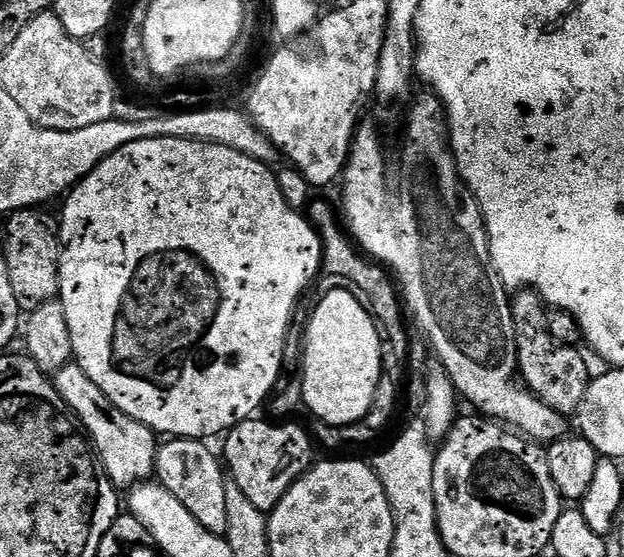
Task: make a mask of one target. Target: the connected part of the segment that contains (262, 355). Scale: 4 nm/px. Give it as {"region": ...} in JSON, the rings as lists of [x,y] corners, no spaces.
{"region":[[[151,138],[150,140],[140,140],[131,142],[115,154],[111,154],[103,162],[91,170],[79,183],[73,185],[71,191],[64,197],[65,209],[59,212],[59,223],[61,225],[61,265],[59,266],[59,278],[61,279],[61,290],[59,299],[63,310],[67,310],[67,330],[71,330],[71,346],[73,347],[73,360],[103,390],[103,394],[123,414],[135,418],[135,422],[143,422],[155,434],[160,434],[165,438],[184,438],[186,440],[204,441],[205,436],[217,436],[228,433],[230,428],[236,424],[242,424],[254,415],[257,407],[264,405],[270,399],[271,393],[278,387],[277,379],[281,376],[281,359],[285,356],[285,335],[289,332],[289,319],[293,316],[293,307],[297,304],[297,299],[301,296],[301,291],[316,278],[317,272],[322,271],[323,261],[321,259],[321,238],[317,234],[316,228],[308,219],[305,220],[298,209],[287,206],[283,202],[283,194],[279,194],[277,177],[274,169],[268,164],[260,164],[255,158],[247,158],[247,154],[239,154],[239,150],[231,150],[231,146],[219,146],[218,144],[205,144],[202,140],[184,140],[183,138]]]}

